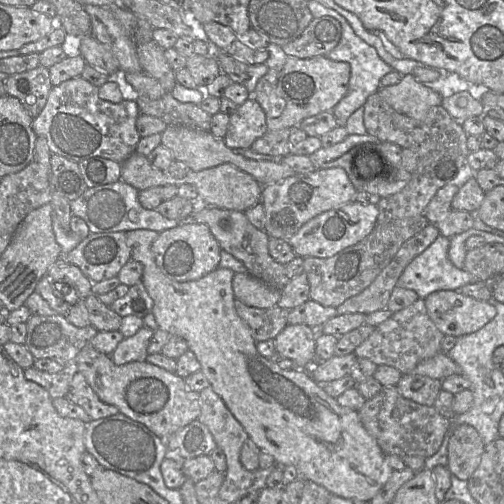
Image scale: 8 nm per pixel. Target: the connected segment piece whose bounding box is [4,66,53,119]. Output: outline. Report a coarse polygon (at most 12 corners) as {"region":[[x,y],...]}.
{"region":[[48,68],[9,75],[7,95],[17,98],[34,119],[53,85]]}

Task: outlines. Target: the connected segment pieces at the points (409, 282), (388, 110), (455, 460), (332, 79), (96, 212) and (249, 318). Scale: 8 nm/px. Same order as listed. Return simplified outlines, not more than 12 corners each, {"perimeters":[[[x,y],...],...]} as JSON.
{"perimeters":[[[440,235],[405,268],[397,285],[420,299],[479,281],[449,259]],[[376,92],[363,105],[368,135],[412,149],[405,188],[381,197],[374,230],[422,215],[471,152],[441,106],[423,119]],[[453,423],[446,466],[468,480],[485,443],[475,428]],[[288,56],[251,98],[268,132],[299,127],[346,96],[347,62]],[[123,181],[88,188],[70,202],[91,233],[146,229],[181,222],[144,208]],[[235,299],[239,317],[256,342],[274,339],[290,310],[256,308]]]}

